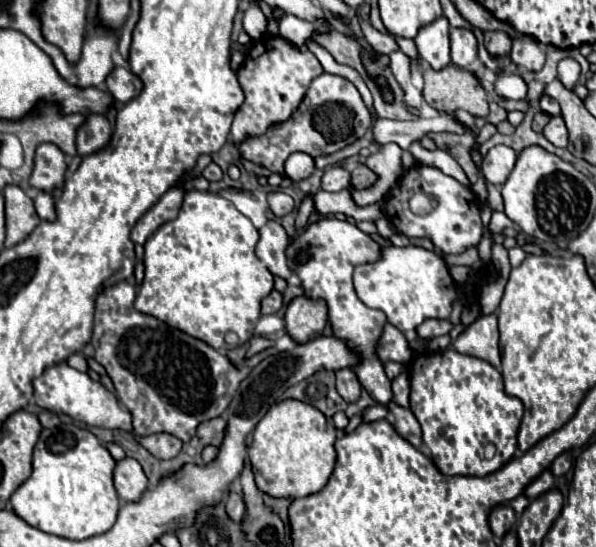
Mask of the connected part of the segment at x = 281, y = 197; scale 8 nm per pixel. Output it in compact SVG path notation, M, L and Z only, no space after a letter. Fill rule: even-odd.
M275 191L269 195L269 207L277 217L283 217L295 209L295 201L289 195L285 195L283 191Z

